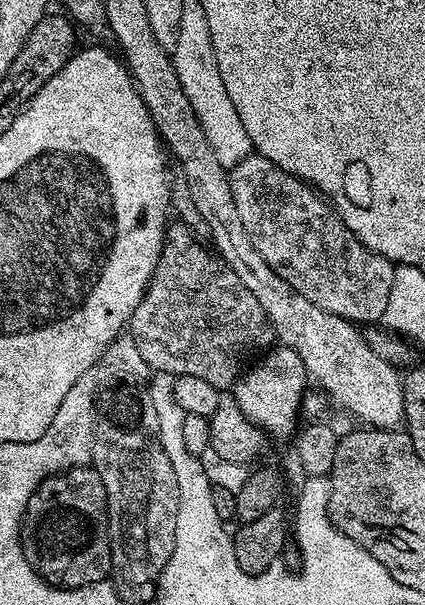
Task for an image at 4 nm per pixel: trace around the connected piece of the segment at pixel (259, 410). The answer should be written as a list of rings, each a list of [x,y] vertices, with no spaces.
[[[284,345],[268,348],[233,386],[235,401],[241,411],[245,411],[247,418],[271,439],[290,438],[296,432],[301,421],[303,395],[308,389],[309,378],[305,363],[301,363],[301,355]]]

